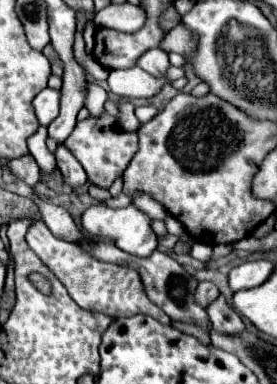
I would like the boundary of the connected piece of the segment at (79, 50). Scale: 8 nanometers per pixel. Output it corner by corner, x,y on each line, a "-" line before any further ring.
78,20
76,42
74,42
74,56
76,56
76,60
82,64
82,68
84,68
95,81
106,80
109,76
109,70
106,70
104,66
100,66
100,64
86,52
84,38
82,38
82,22
84,22
84,20

